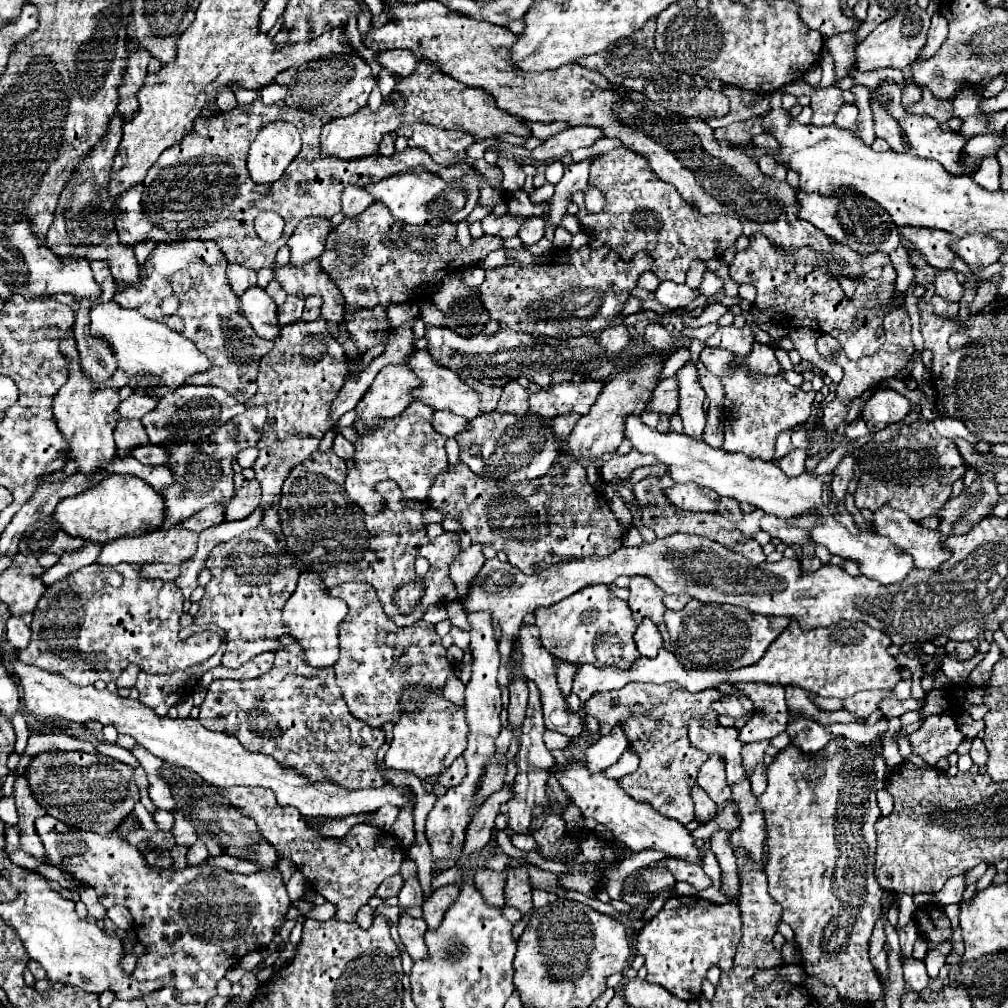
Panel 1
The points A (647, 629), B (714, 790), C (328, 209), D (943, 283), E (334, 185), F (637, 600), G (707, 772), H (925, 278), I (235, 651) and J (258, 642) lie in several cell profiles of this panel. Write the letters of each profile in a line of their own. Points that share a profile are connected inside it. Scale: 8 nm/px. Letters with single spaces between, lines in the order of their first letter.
A
B G
C E
D
F
H
I J

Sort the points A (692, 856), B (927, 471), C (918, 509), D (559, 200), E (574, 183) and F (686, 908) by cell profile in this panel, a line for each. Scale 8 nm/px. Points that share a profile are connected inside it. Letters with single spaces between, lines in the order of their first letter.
A
B C
D E
F

